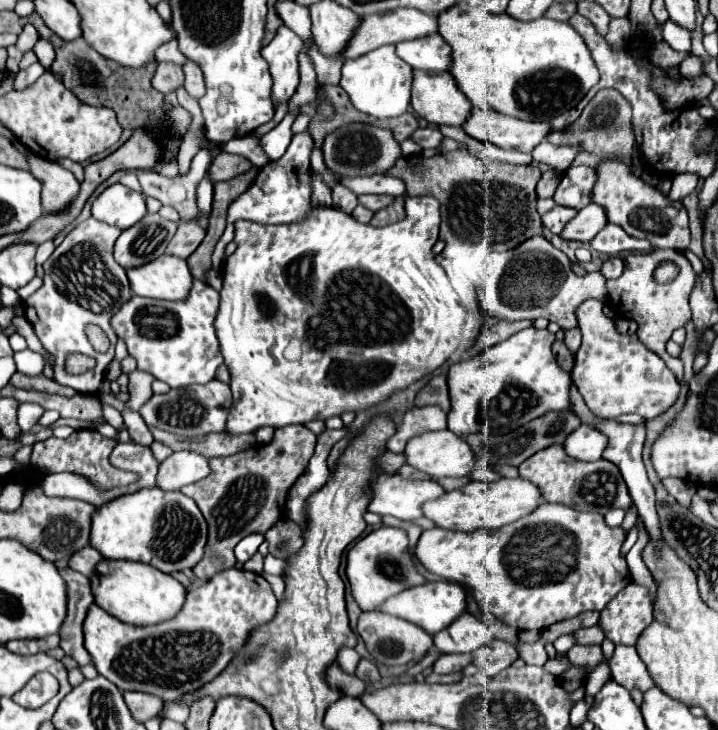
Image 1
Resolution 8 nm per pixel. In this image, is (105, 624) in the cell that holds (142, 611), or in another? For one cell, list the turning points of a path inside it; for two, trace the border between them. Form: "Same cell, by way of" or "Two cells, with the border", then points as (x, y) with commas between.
Two cells, with the border (95, 603), (102, 610), (114, 616), (114, 618), (119, 618), (122, 622), (132, 626), (153, 626), (175, 618), (184, 607), (186, 596)

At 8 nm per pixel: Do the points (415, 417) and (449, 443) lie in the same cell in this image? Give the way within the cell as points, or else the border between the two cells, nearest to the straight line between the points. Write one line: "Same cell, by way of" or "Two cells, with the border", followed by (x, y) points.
Two cells, with the border (403, 453), (412, 438), (421, 436), (426, 432), (447, 429)

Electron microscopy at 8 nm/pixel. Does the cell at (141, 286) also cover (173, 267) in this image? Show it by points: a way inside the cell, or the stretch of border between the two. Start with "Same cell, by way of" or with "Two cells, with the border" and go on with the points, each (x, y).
Same cell, by way of (159, 278)

